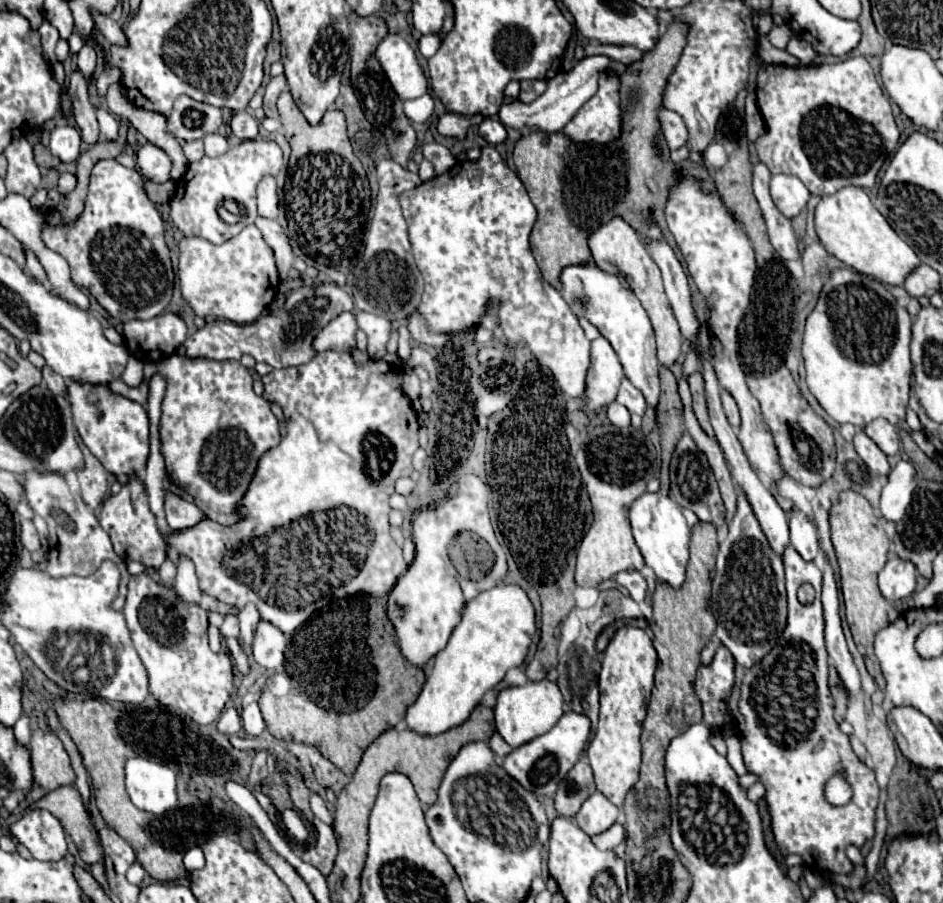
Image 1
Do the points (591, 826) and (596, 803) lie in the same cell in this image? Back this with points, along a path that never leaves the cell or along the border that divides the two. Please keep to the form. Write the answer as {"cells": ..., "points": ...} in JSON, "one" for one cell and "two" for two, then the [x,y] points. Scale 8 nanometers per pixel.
{"cells":"one","points":[[596,815]]}

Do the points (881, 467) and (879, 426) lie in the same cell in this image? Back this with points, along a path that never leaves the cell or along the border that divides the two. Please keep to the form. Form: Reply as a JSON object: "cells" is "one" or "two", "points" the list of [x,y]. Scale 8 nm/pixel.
{"cells":"two","points":[[862,429],[891,459]]}

